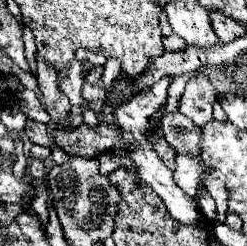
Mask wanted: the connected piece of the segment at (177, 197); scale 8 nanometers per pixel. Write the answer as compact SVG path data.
M163 77L161 81L157 81L151 89L143 91L143 93L137 93L133 95L131 99L123 101L117 109L113 109L113 117L115 117L115 123L117 127L121 129L121 137L125 141L125 151L127 155L131 157L133 165L137 167L137 175L141 181L145 181L167 205L169 213L173 219L181 221L183 225L191 225L191 223L197 223L197 217L199 217L199 211L197 207L189 201L189 197L177 187L177 183L173 181L173 171L165 167L165 163L159 159L159 155L155 153L153 145L147 141L145 137L145 129L149 127L149 115L153 115L167 99L167 89L169 89L169 83L171 83L173 77Z

